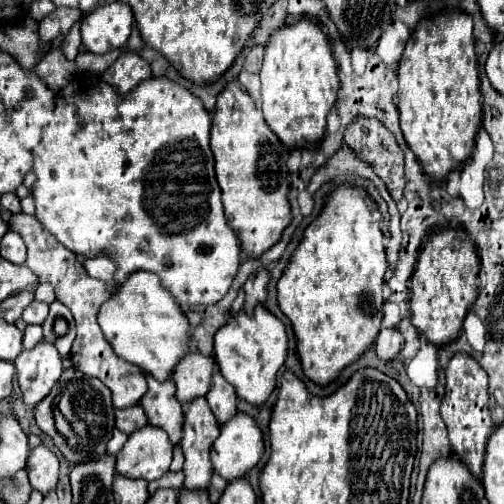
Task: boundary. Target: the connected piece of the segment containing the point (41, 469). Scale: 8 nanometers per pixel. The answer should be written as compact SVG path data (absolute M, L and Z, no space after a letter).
M38 445L36 449L32 449L32 453L28 457L26 471L28 471L30 483L36 491L40 491L42 495L56 491L58 475L60 475L58 469L60 469L58 457L48 447Z

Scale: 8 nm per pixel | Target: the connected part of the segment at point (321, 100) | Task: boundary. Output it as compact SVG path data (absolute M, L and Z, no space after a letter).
M302 17L292 27L284 25L278 31L274 31L270 45L266 47L260 79L262 79L264 119L270 125L270 129L276 133L276 137L282 141L282 145L286 145L288 149L306 149L308 145L320 143L326 131L326 117L330 115L336 103L340 81L338 81L338 69L332 55L332 47L328 43L326 33L318 27L318 23L314 23L308 17Z

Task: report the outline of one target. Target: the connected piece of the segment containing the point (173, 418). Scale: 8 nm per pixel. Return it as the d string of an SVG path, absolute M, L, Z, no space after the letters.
M146 375L146 379L148 379L148 391L142 397L140 405L148 415L148 423L164 429L172 445L178 445L182 441L184 409L182 403L174 397L176 385L174 381L164 381L164 383L154 381L154 377L150 375Z

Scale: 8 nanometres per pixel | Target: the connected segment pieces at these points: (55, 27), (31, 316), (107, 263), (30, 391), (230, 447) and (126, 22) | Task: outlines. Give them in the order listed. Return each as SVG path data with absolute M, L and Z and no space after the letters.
M54 9L54 13L48 13L40 21L40 37L42 41L56 41L64 35L68 35L70 27L80 19L78 9Z
M32 301L26 311L22 313L22 319L28 323L28 325L42 325L44 319L48 315L48 303L42 303L42 301Z
M104 255L92 257L84 263L84 267L96 279L102 279L102 281L108 281L108 283L114 281L114 261L110 257L104 257Z
M42 341L14 359L16 379L26 405L38 405L62 375L62 361L54 345Z
M238 413L232 421L222 425L218 441L214 441L210 457L214 471L226 481L242 479L264 455L262 431L252 417Z
M104 3L82 19L82 45L90 53L108 53L126 45L134 25L132 9L122 3Z

